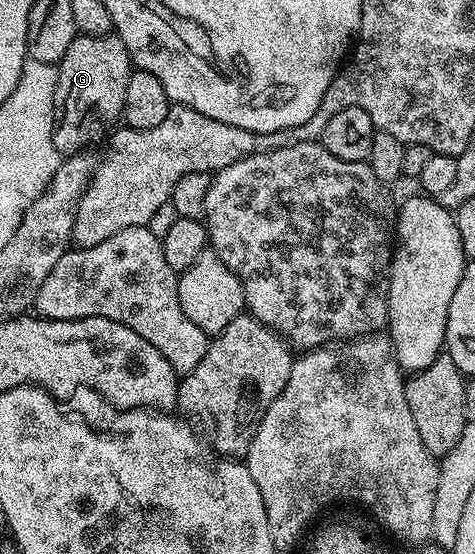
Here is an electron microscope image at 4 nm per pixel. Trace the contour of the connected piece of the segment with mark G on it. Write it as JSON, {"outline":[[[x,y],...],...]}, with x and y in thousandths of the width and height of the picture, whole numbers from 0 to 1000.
{"outline":[[[234,58],[219,65],[166,61],[152,72],[152,79],[143,79],[143,94],[135,94],[120,121],[122,150],[114,175],[114,264],[124,280],[145,282],[179,273],[187,265],[181,262],[213,238],[215,227],[227,226],[238,213],[246,215],[255,208],[261,195],[261,166],[269,166],[278,114],[261,72],[253,72],[246,60]]]}

